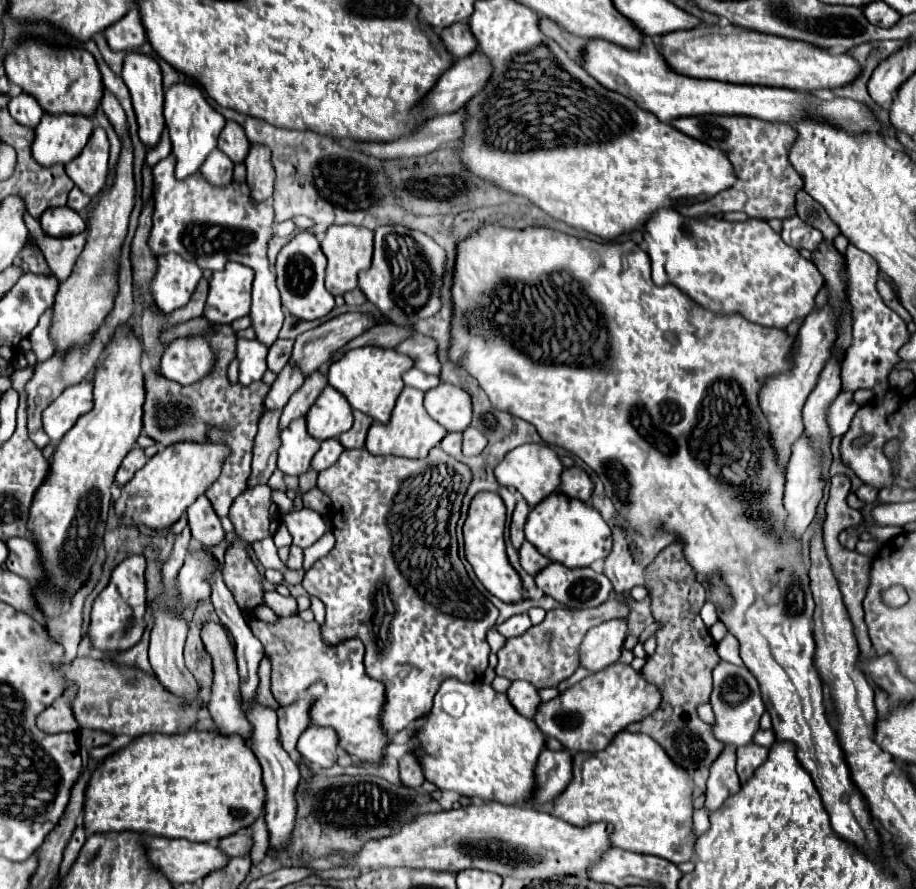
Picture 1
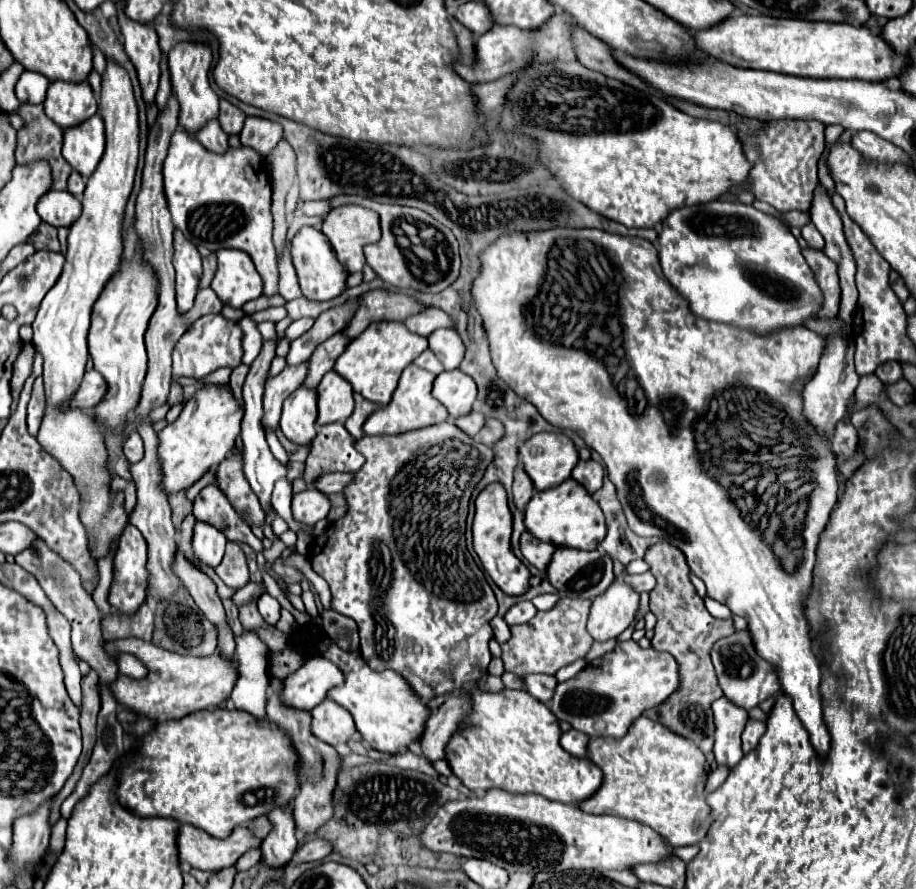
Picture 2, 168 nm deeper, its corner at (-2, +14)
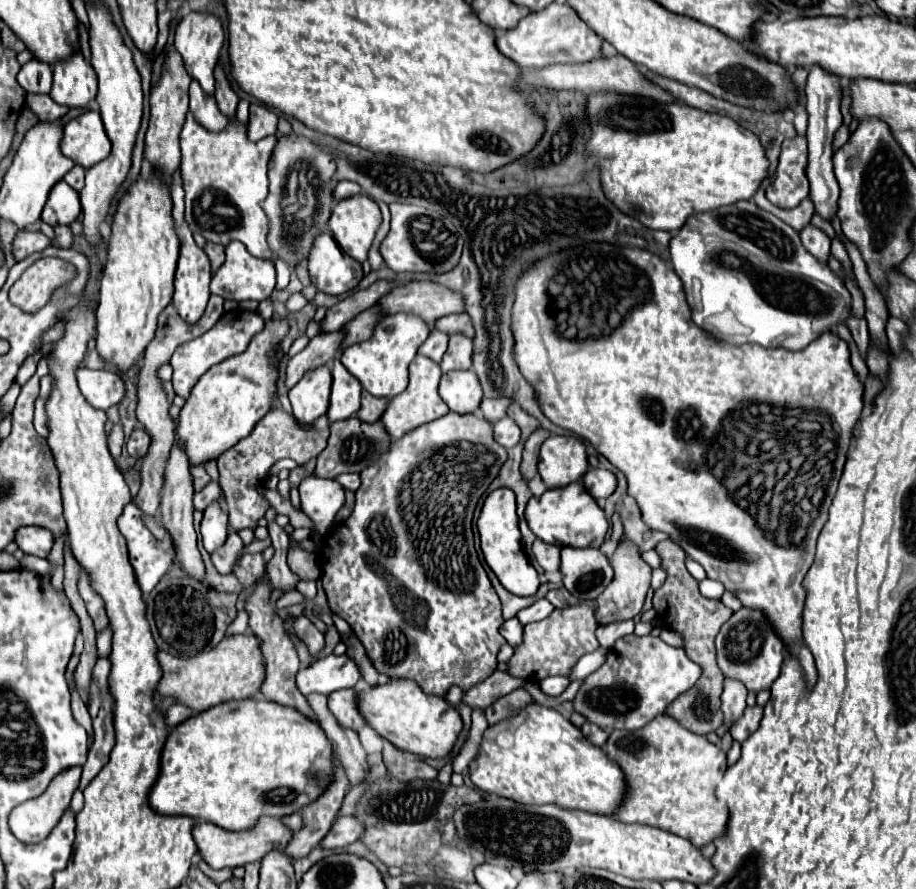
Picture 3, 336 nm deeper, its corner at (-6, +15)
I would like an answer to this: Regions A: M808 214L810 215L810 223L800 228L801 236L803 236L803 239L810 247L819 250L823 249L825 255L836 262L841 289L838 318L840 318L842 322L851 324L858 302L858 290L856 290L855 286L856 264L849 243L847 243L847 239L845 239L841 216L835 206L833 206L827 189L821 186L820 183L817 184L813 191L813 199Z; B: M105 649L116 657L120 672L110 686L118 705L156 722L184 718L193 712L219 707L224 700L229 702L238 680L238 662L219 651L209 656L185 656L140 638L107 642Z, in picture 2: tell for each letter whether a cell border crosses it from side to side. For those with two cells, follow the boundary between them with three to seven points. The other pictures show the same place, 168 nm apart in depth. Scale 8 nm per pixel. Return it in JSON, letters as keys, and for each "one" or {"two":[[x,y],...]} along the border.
{"A":{"two":[[810,223],[822,235],[825,242],[823,248]]},"B":{"two":[[115,656],[122,652],[131,653],[148,669],[141,679],[120,674]]}}

